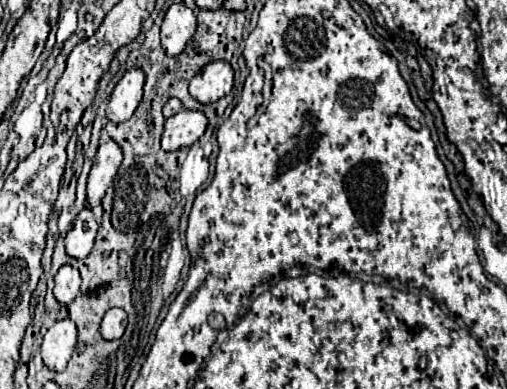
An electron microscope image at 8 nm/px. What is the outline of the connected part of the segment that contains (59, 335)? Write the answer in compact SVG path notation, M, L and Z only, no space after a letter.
M70 319L56 321L44 335L42 359L54 371L64 371L66 363L76 347L76 323Z

